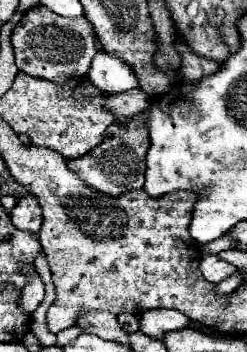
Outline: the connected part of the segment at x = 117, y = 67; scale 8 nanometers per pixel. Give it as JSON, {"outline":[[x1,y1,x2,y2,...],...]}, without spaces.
{"outline":[[98,52,98,56,92,60,90,72,86,74,102,92,124,92,138,88,138,80,120,58,110,56,106,52]]}

